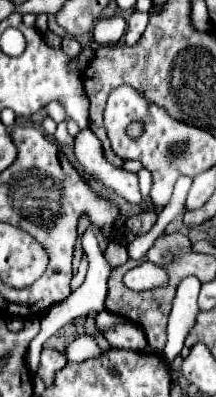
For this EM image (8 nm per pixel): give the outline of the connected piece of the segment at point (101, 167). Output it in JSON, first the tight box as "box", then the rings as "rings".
{"box":[74,128,140,204],"rings":[[[90,128],[80,130],[74,142],[76,160],[84,166],[84,170],[106,190],[110,190],[116,198],[124,198],[130,204],[140,204],[140,188],[134,172],[124,172],[112,166],[102,152],[102,144]]]}

